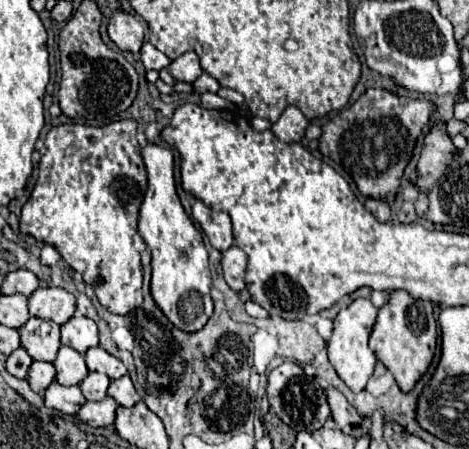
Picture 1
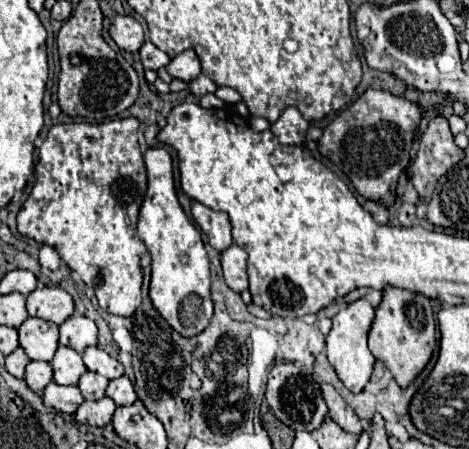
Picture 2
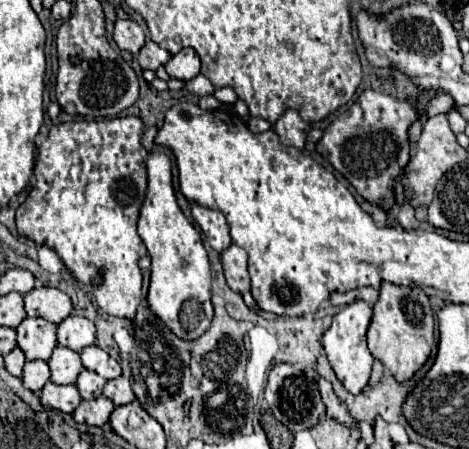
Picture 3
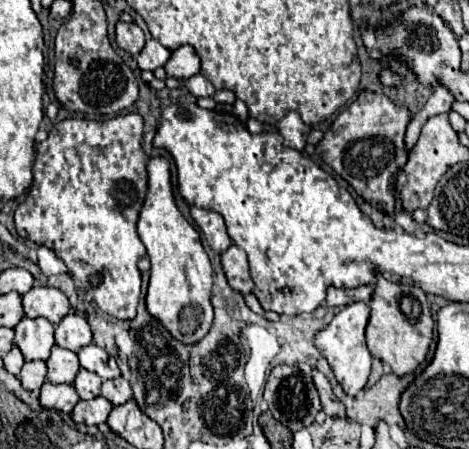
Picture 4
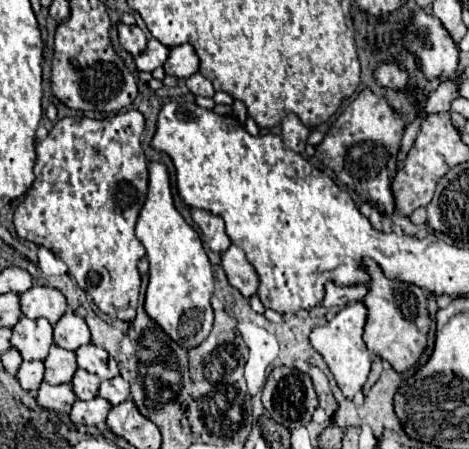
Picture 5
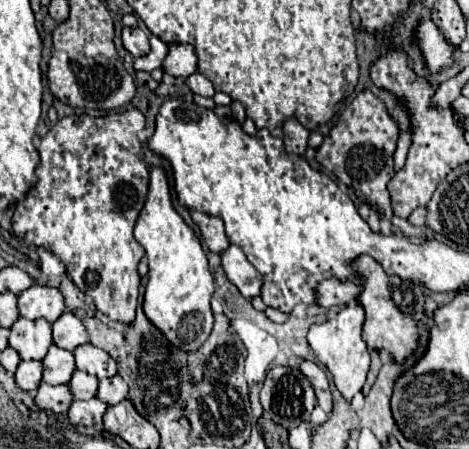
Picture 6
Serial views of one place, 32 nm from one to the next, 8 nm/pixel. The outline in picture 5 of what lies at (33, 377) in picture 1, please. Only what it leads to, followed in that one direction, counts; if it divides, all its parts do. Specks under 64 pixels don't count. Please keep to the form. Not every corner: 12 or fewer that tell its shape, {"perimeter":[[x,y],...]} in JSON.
{"perimeter":[[40,360],[22,362],[16,374],[26,392],[36,394],[44,380]]}

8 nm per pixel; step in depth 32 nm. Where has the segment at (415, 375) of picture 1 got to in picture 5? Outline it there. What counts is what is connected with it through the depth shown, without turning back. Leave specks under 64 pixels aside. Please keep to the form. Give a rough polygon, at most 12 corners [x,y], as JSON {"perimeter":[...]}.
{"perimeter":[[370,258],[362,298],[370,352],[406,372],[430,326],[426,292]]}

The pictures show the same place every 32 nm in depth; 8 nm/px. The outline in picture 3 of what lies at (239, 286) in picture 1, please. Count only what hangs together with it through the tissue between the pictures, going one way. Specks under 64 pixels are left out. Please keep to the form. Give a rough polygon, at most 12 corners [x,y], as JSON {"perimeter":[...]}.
{"perimeter":[[232,244],[222,252],[228,286],[250,290],[248,254]]}

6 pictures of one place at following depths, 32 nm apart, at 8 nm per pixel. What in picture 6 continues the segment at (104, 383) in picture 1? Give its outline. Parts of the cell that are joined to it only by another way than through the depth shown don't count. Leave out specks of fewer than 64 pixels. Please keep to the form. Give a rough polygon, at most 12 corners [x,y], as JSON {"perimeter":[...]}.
{"perimeter":[[74,370],[68,382],[76,400],[96,396],[98,380]]}

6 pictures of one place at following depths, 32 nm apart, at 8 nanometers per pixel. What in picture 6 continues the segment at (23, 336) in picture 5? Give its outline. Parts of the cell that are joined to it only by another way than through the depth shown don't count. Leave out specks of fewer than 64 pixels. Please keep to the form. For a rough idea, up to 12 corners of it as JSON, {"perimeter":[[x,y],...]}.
{"perimeter":[[18,318],[8,344],[22,360],[42,360],[52,346],[44,318]]}

